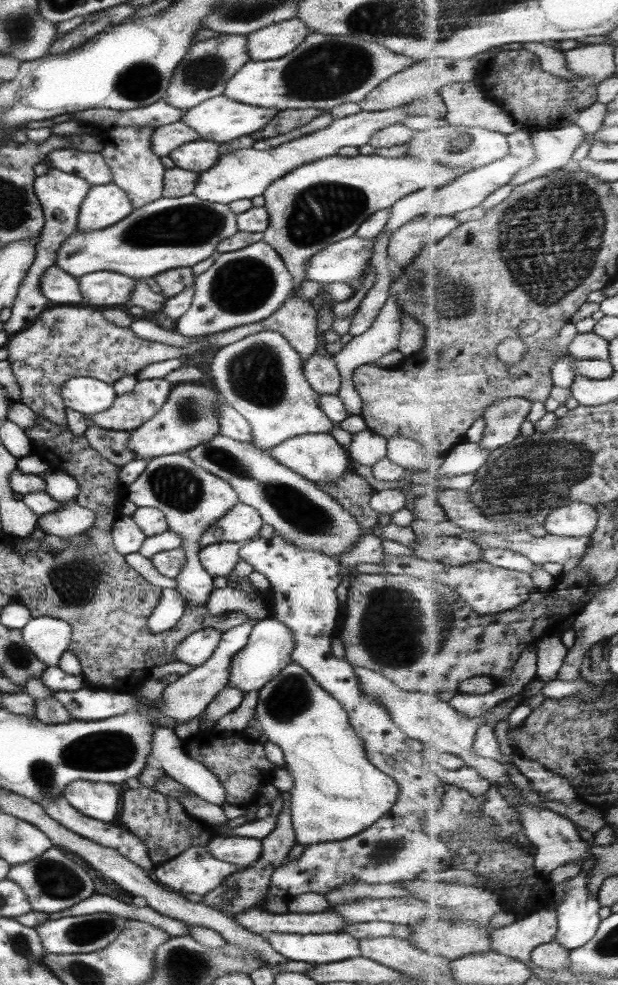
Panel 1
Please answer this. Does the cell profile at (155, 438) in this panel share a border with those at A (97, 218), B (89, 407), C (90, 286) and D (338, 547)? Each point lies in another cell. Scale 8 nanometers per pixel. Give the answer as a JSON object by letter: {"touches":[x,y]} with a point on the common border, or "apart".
{"A":"apart","B":"apart","C":"apart","D":{"touches":[201,443]}}

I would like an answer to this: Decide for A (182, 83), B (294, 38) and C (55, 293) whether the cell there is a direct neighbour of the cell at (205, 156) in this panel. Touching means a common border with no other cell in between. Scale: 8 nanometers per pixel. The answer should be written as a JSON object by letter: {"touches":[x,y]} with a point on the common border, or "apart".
{"A":"apart","B":"apart","C":"apart"}

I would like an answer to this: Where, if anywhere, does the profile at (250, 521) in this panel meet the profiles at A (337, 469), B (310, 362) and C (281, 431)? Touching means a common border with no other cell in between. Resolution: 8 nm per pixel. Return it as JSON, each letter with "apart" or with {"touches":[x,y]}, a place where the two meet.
{"A":"apart","B":"apart","C":"apart"}

